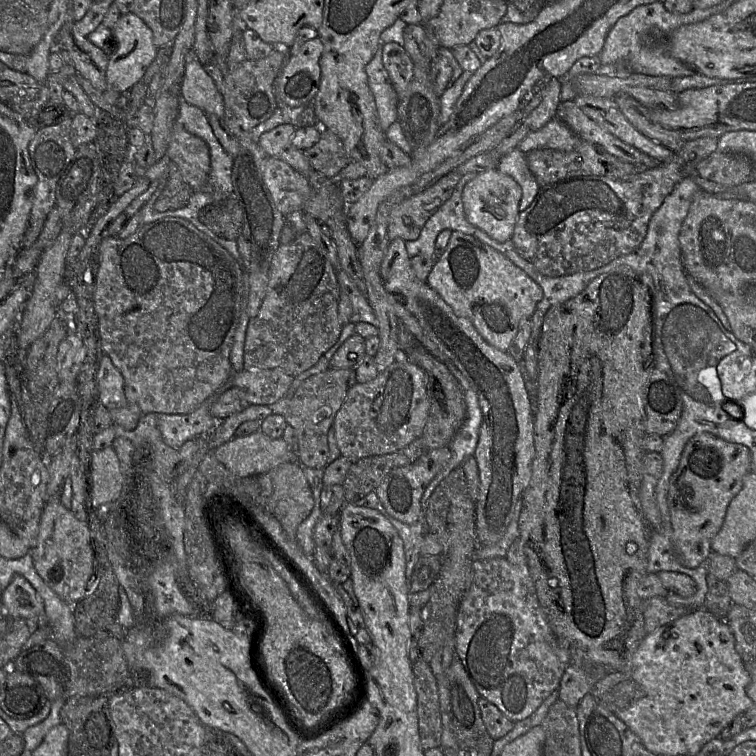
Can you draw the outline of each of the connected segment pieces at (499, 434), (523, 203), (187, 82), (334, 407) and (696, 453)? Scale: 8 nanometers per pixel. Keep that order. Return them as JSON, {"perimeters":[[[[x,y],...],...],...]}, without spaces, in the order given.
{"perimeters":[[[[397,238],[389,243],[380,266],[380,276],[388,293],[404,297],[407,309],[418,320],[425,334],[477,394],[482,422],[475,450],[480,478],[476,502],[476,537],[479,546],[494,544],[506,533],[532,477],[535,415],[525,377],[519,364],[508,352],[490,345],[469,319],[457,316],[427,282],[417,279],[404,240]]],[[[515,148],[504,155],[498,163],[497,170],[514,178],[522,189],[519,211],[526,210],[537,196],[540,186],[528,168],[526,154]]],[[[198,58],[185,65],[181,83],[181,96],[204,113],[224,117],[224,100],[214,80],[206,73]]],[[[327,369],[304,381],[292,396],[284,413],[284,419],[296,433],[298,461],[302,467],[324,469],[327,465],[329,456],[327,434],[347,397],[351,372],[351,369]]],[[[700,433],[688,441],[678,468],[670,479],[667,494],[671,519],[671,541],[681,565],[688,568],[706,565],[712,552],[712,539],[722,528],[728,506],[741,491],[745,476],[751,472],[751,463],[751,452],[742,444],[725,441],[710,433]]]]}

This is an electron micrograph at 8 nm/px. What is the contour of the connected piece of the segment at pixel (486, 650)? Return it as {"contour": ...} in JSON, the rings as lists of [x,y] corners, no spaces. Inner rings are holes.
{"contour":[[[506,557],[472,561],[472,581],[457,613],[455,652],[480,696],[494,704],[513,722],[532,715],[559,688],[570,663],[569,650],[555,637],[538,601],[528,565],[511,564]]]}

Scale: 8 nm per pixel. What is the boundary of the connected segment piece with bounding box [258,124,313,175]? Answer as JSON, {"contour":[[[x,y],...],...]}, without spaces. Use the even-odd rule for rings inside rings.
{"contour":[[[291,124],[277,126],[261,135],[258,144],[267,156],[277,158],[297,172],[307,175],[312,172],[310,162],[304,151],[297,150],[291,144],[291,138],[297,128]]]}

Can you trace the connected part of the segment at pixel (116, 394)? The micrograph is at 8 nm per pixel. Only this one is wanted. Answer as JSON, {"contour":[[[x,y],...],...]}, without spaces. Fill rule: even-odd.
{"contour":[[[104,353],[97,371],[99,401],[108,409],[124,407],[128,404],[125,395],[125,382],[120,370],[111,358]]]}

